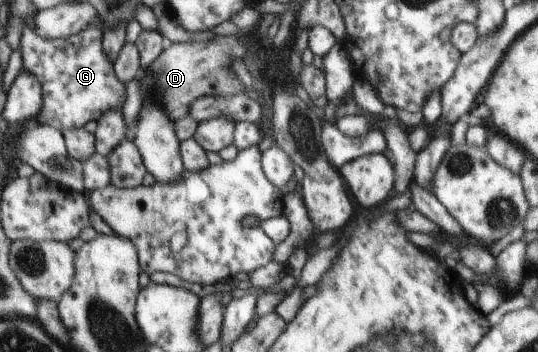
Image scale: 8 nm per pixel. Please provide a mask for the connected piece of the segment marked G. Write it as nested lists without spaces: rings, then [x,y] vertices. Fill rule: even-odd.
[[[99,18],[83,32],[57,40],[46,39],[33,29],[25,28],[21,44],[23,69],[37,75],[42,84],[44,108],[38,118],[41,124],[65,132],[81,128],[91,120],[99,122],[109,111],[125,106],[127,90],[104,51],[103,32]]]

